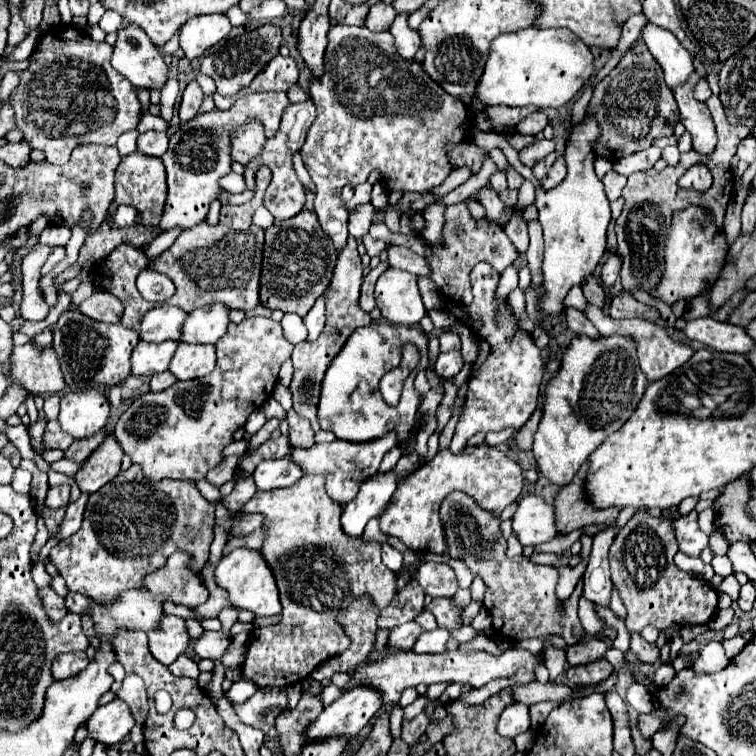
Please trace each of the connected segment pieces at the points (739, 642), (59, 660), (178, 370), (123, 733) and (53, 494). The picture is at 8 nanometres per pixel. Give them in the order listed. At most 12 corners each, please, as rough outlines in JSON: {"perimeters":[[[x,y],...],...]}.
{"perimeters":[[[741,634],[731,640],[723,640],[727,658],[733,658],[745,646]],[[87,652],[61,654],[53,660],[55,680],[79,674],[89,664]],[[179,342],[169,370],[179,380],[203,378],[217,362],[215,346]],[[121,698],[99,706],[89,736],[107,746],[123,742],[135,718]],[[51,486],[45,506],[51,510],[69,504],[69,486]]]}

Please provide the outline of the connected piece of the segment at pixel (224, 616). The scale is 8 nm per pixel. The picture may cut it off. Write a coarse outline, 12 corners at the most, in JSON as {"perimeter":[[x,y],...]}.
{"perimeter":[[239,608],[221,610],[221,620],[225,632],[237,622]]}

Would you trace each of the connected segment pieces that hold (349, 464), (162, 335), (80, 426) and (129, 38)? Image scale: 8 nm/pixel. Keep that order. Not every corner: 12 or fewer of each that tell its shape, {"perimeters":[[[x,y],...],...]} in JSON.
{"perimeters":[[[397,436],[369,444],[333,440],[293,450],[307,474],[325,474],[327,494],[351,502],[379,470]],[[177,306],[149,310],[139,326],[141,340],[181,340],[187,312]],[[97,390],[61,396],[59,422],[75,440],[101,430],[109,402]],[[143,28],[117,30],[111,64],[133,86],[161,88],[167,66]]]}

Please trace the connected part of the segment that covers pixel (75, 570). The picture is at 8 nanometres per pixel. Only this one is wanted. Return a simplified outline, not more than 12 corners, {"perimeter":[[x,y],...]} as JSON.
{"perimeter":[[137,464],[89,496],[51,560],[111,602],[175,550],[201,570],[215,504]]}

